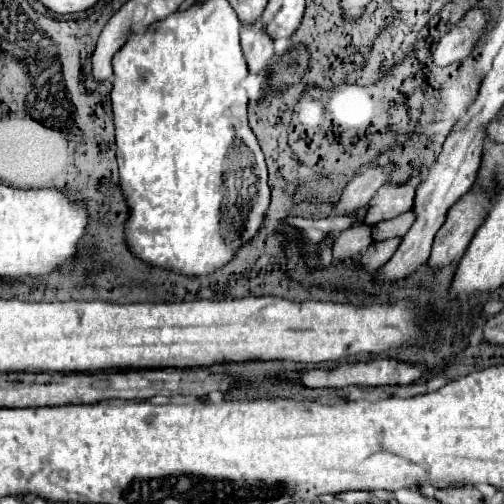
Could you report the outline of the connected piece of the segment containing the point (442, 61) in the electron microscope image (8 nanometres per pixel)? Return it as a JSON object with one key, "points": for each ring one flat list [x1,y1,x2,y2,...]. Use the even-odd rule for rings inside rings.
{"points":[[470,9,464,15,464,19,448,35,444,35,440,39,440,43,434,47,434,51,432,51,434,65,446,67,446,65,470,55,478,37,484,33,486,23,488,23,488,17,482,11]]}

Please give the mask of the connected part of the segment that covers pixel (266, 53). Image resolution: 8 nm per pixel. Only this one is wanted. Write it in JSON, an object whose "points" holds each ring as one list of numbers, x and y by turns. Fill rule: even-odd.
{"points":[[244,23,240,29,240,43,250,71,260,71,274,53,274,41,264,31,262,23]]}

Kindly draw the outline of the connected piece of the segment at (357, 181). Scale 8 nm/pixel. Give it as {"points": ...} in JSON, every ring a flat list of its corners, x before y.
{"points":[[382,165,382,167,372,167,362,171,360,175,356,175,344,189,342,199,336,207,336,213,350,213,360,205,366,205,376,191,386,183,388,175,392,171,392,165]]}

